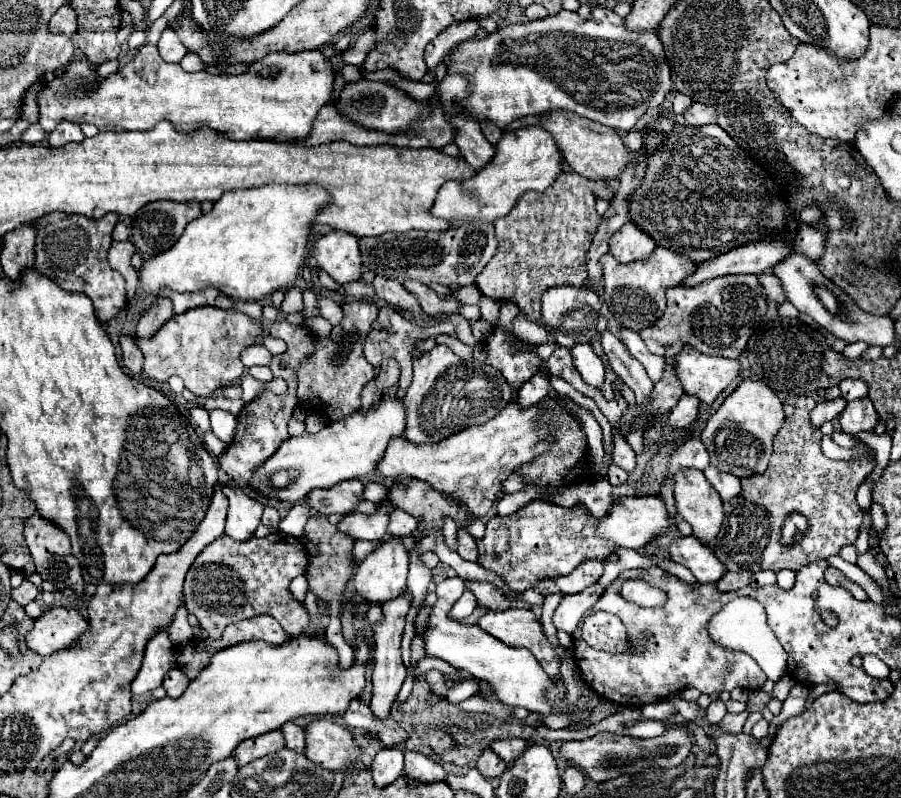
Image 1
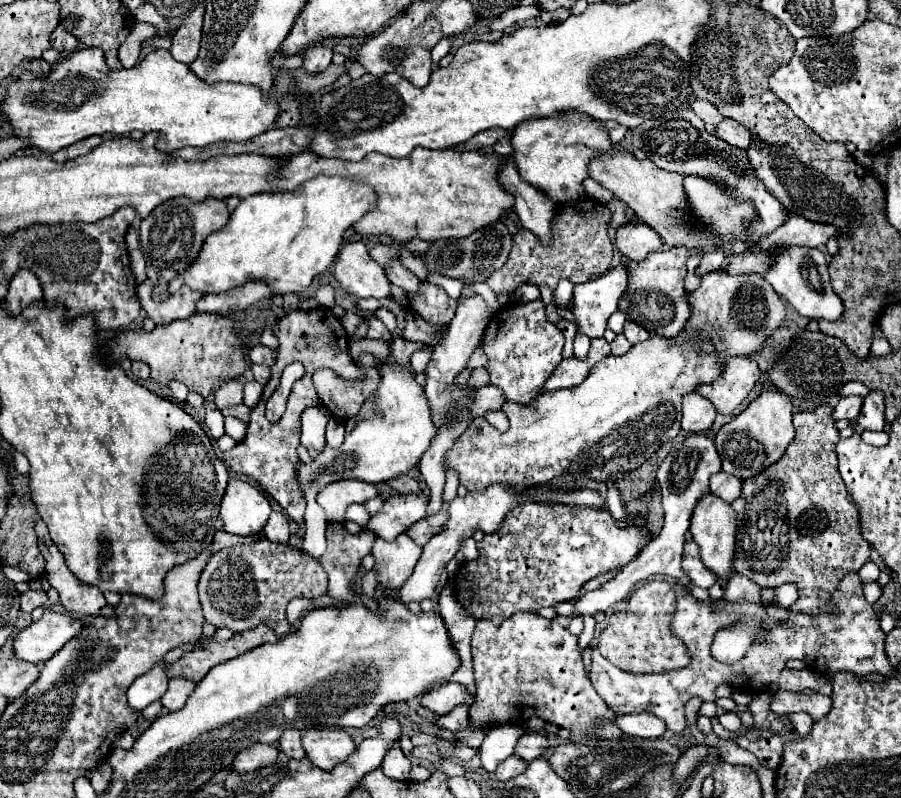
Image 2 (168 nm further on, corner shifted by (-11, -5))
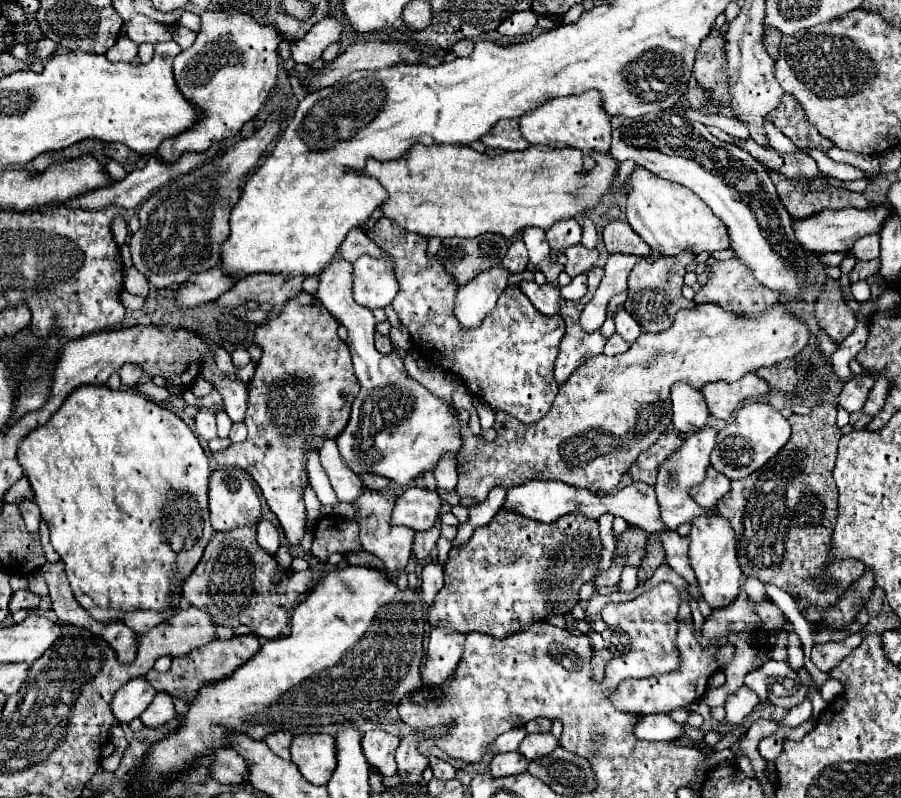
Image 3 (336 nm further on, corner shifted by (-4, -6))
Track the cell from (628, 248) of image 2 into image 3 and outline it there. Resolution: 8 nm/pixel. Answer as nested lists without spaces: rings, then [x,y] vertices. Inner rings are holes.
[[[613,220],[603,228],[603,242],[609,254],[647,256],[651,252],[649,244],[643,242],[625,220]]]

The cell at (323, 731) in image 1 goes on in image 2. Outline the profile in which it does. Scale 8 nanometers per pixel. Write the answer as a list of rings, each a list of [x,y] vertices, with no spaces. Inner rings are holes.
[[[310,729],[302,737],[302,745],[310,763],[324,771],[332,771],[356,749],[344,729]]]

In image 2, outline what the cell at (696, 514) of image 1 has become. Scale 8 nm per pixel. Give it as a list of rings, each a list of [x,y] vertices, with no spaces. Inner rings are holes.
[[[706,493],[692,515],[690,523],[690,533],[694,543],[700,547],[700,557],[702,563],[722,581],[726,581],[732,573],[732,557],[734,557],[734,543],[736,543],[736,513],[734,509],[724,503],[720,497]]]

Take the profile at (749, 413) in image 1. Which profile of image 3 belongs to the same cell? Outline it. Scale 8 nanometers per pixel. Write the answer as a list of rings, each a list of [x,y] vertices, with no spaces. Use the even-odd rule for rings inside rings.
[[[751,402],[745,404],[733,422],[729,422],[723,430],[717,434],[717,444],[711,454],[711,466],[727,476],[729,480],[741,480],[755,470],[759,470],[767,460],[771,460],[789,440],[791,426],[787,418],[781,416],[779,410],[775,410],[767,402]]]

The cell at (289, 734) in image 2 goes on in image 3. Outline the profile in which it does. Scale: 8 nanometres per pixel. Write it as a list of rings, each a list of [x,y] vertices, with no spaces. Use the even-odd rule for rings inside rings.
[[[279,730],[279,732],[273,732],[265,738],[267,746],[283,760],[291,760],[291,740],[293,740],[293,734],[291,732],[285,732],[285,730]]]

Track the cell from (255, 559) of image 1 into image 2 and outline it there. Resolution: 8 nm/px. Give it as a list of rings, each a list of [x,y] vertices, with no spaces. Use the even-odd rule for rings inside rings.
[[[266,537],[250,547],[222,549],[212,555],[198,581],[198,597],[208,623],[232,631],[246,631],[264,623],[272,627],[278,637],[292,631],[286,621],[286,605],[296,597],[316,599],[324,595],[326,589],[328,577],[318,559],[290,545],[272,543]]]

